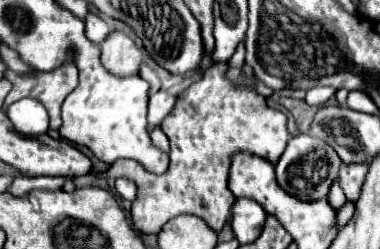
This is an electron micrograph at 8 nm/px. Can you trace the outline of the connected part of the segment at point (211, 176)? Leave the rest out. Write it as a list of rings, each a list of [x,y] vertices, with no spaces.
[[[211,65],[203,71],[201,79],[191,83],[175,101],[173,111],[163,119],[161,129],[169,137],[171,151],[169,151],[169,167],[163,175],[147,173],[143,165],[131,159],[115,161],[107,175],[113,177],[127,177],[137,185],[137,197],[131,207],[133,225],[139,233],[159,233],[159,229],[177,215],[195,215],[201,217],[213,231],[221,231],[225,221],[229,219],[229,207],[233,203],[233,193],[227,189],[227,171],[229,171],[229,155],[235,151],[251,151],[263,159],[269,159],[273,165],[285,151],[289,141],[287,133],[287,115],[279,109],[267,105],[267,99],[255,91],[251,83],[233,83],[227,79],[227,65]]]

